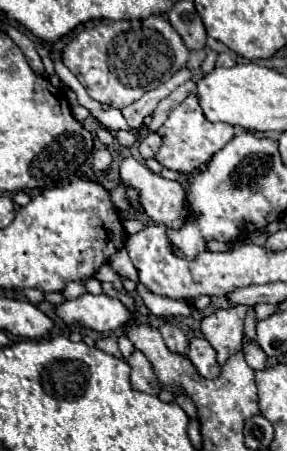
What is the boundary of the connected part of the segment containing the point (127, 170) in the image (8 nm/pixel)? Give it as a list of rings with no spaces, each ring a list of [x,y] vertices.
[[[124,158],[120,164],[120,184],[110,192],[114,206],[118,210],[128,210],[132,208],[132,200],[126,196],[126,190],[138,190],[138,204],[142,206],[142,210],[156,222],[156,224],[164,224],[168,228],[180,228],[184,224],[184,218],[188,216],[188,208],[186,208],[186,192],[184,188],[174,182],[174,180],[166,180],[160,174],[150,172],[144,164],[140,164],[136,158]]]

